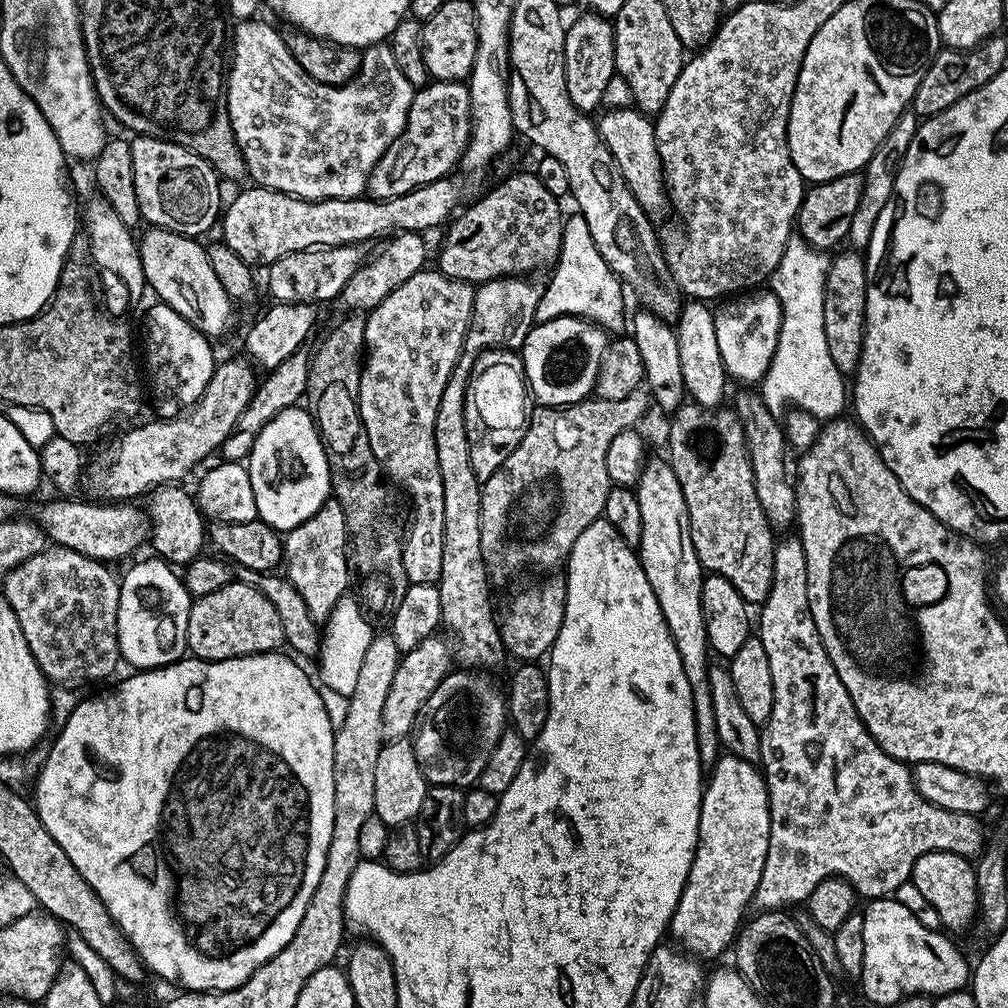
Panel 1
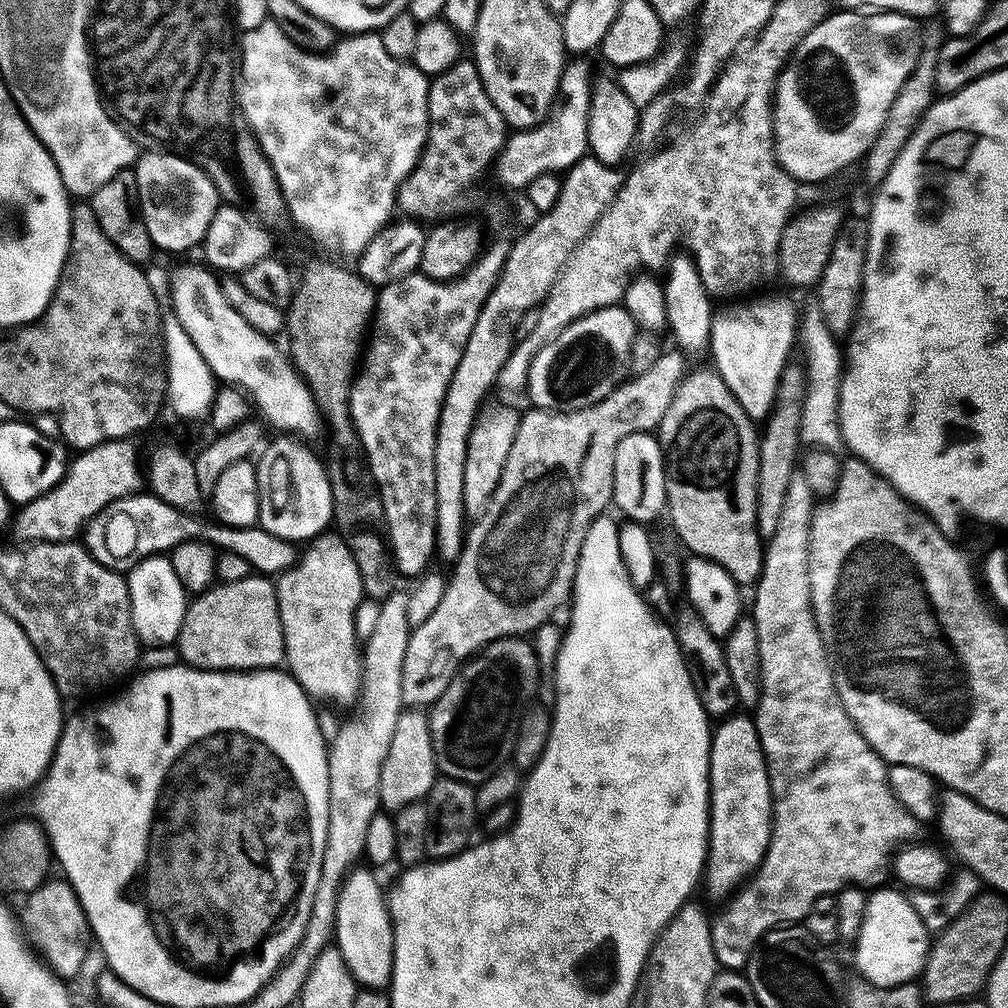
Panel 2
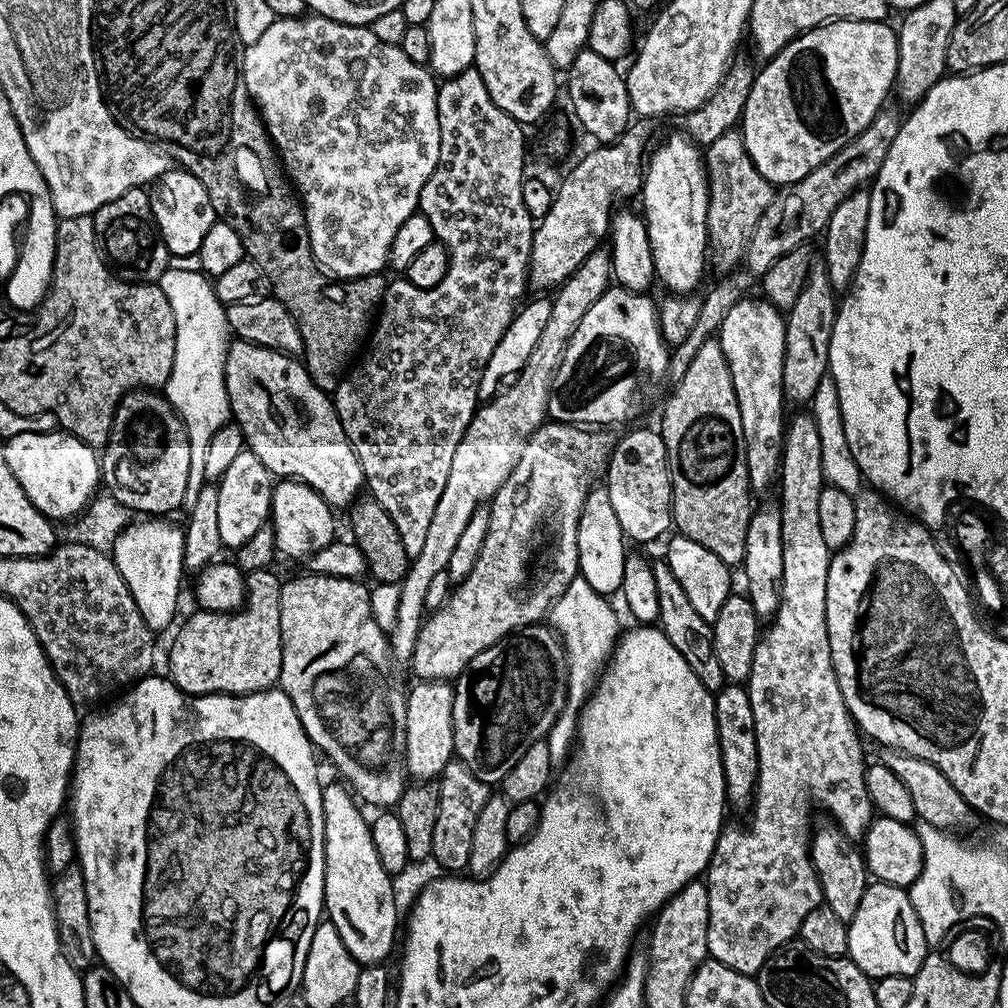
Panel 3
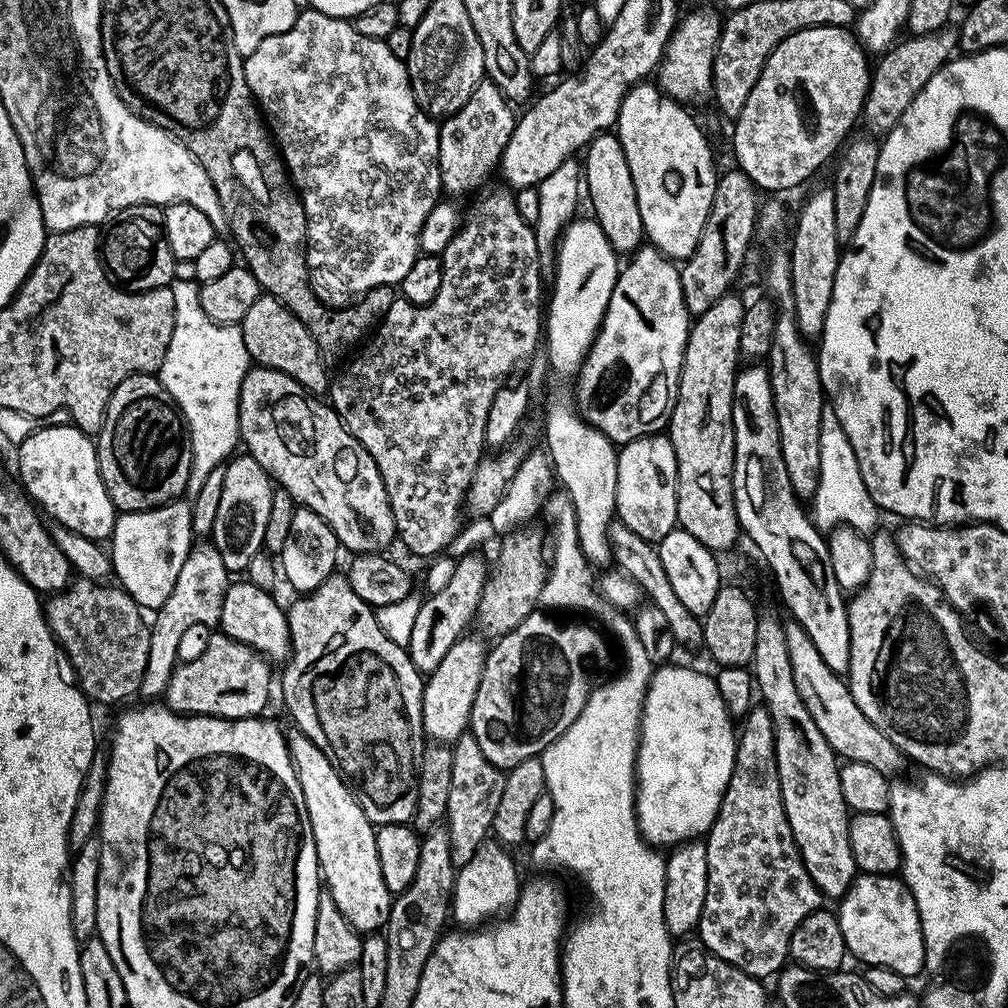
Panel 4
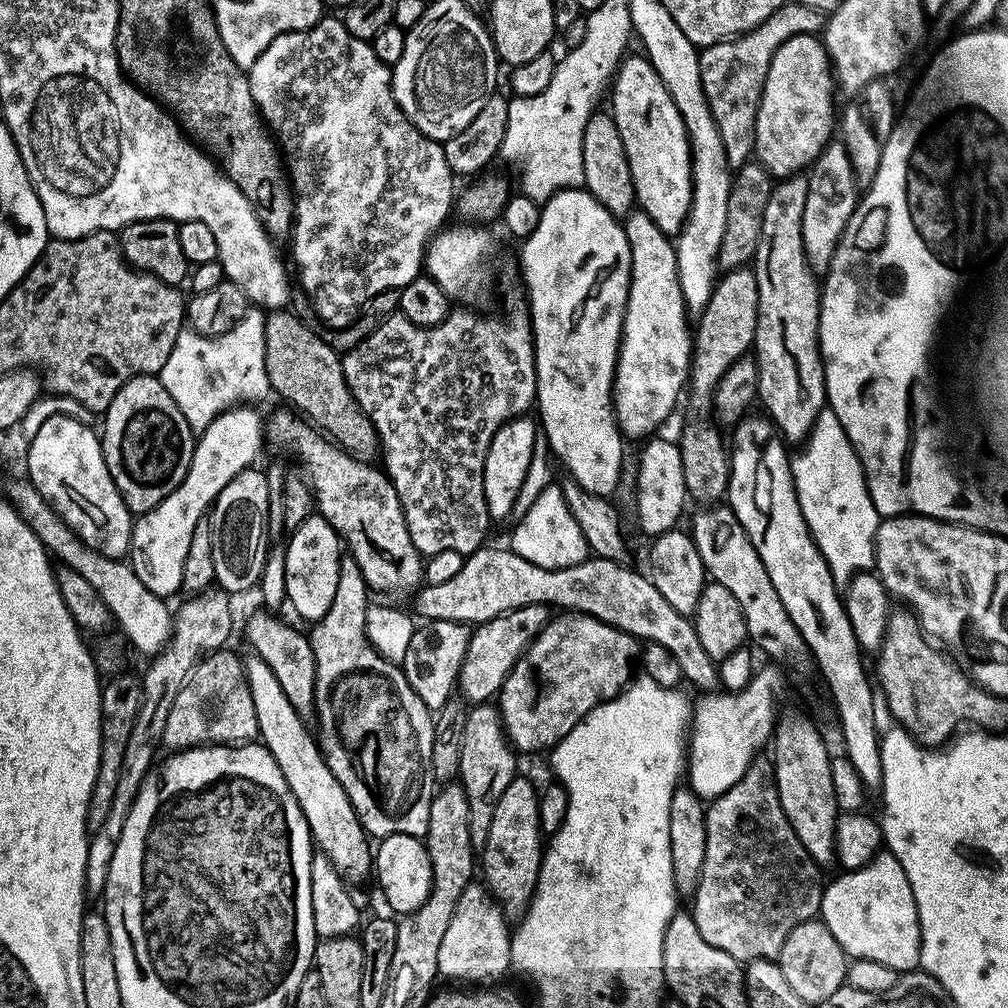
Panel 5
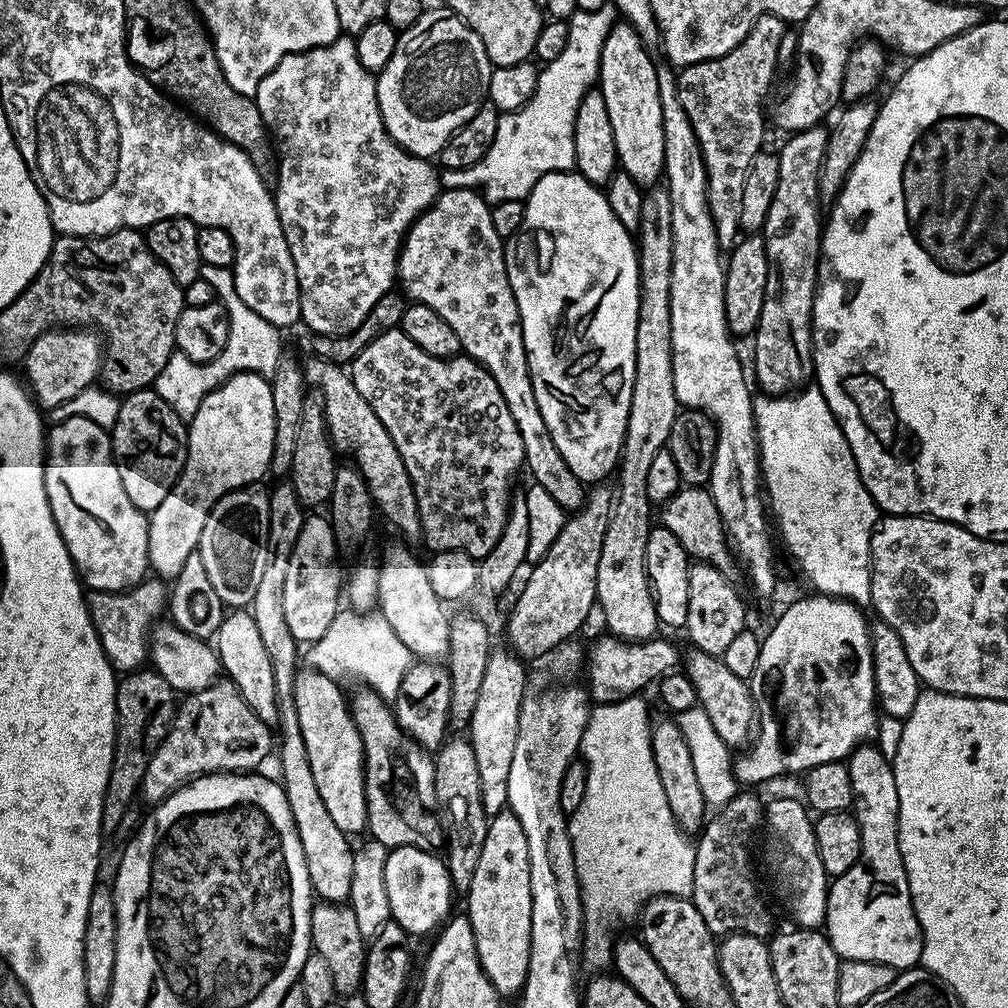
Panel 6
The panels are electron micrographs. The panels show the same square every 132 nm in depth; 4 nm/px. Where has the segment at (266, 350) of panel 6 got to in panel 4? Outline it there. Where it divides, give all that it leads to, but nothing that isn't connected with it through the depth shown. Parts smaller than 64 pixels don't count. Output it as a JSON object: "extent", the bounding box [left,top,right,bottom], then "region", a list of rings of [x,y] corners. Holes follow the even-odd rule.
{"extent":[158,278,250,498],"region":[[[177,278],[170,285],[174,294],[174,334],[170,334],[170,346],[166,346],[166,358],[162,358],[158,379],[179,406],[188,429],[192,469],[186,492],[193,498],[210,472],[223,465],[241,443],[240,391],[250,361],[240,325],[219,324],[206,318],[197,281],[187,279]]]}

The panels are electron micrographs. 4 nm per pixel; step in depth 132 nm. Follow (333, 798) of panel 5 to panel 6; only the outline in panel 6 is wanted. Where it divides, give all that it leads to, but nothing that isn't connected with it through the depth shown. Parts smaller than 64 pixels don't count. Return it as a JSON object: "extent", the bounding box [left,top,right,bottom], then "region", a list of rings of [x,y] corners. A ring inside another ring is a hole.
{"extent":[214,611,280,725],"region":[[[229,611],[215,634],[214,647],[220,658],[221,669],[242,694],[246,706],[250,706],[250,710],[254,710],[254,714],[258,714],[264,724],[275,725],[279,721],[280,711],[274,690],[274,666],[272,659],[266,654],[261,636],[258,635],[258,625],[254,623],[251,611]]]}

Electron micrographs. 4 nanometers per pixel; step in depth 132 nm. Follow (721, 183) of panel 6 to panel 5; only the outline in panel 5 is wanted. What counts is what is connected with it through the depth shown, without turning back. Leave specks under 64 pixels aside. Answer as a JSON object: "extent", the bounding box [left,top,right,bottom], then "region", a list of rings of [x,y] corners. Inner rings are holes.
{"extent":[700,2,825,169],"region":[[[785,2],[780,8],[774,10],[763,22],[750,31],[726,40],[719,40],[709,48],[700,52],[700,78],[702,90],[706,96],[706,102],[710,108],[710,114],[714,116],[714,122],[718,126],[718,134],[722,136],[722,146],[726,148],[726,158],[733,169],[741,168],[743,164],[749,163],[753,155],[752,135],[756,125],[756,115],[760,105],[760,95],[766,82],[766,72],[770,62],[776,53],[776,47],[786,42],[791,36],[803,36],[805,34],[816,34],[823,29],[825,17],[819,11],[803,2]]]}

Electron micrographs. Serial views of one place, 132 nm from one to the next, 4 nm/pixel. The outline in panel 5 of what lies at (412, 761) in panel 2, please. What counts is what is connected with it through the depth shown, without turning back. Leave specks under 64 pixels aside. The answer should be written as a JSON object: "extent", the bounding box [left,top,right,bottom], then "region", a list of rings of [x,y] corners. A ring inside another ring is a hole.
{"extent":[458,604,550,705],"region":[[[531,604],[522,606],[518,610],[510,610],[493,620],[487,620],[484,624],[475,625],[471,629],[464,661],[460,666],[460,677],[458,679],[458,692],[469,705],[483,704],[491,701],[499,693],[504,680],[510,674],[510,670],[516,664],[518,657],[528,648],[528,643],[543,630],[550,619],[549,609],[542,604]]]}

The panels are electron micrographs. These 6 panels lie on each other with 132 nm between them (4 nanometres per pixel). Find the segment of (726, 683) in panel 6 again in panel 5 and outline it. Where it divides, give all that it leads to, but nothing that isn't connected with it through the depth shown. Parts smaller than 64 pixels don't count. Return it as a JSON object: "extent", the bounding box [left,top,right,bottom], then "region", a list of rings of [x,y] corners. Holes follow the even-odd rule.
{"extent":[415,548,720,690],"region":[[[480,548],[463,557],[461,569],[454,578],[438,585],[425,583],[415,593],[415,615],[424,620],[445,620],[475,626],[522,606],[557,604],[560,610],[593,616],[595,620],[628,632],[637,641],[666,646],[666,650],[674,654],[678,666],[682,666],[684,680],[696,688],[704,688],[700,690],[712,690],[720,684],[717,661],[702,650],[695,623],[689,617],[678,614],[678,610],[674,610],[674,606],[658,594],[658,586],[654,586],[643,571],[635,572],[619,559],[599,558],[589,558],[569,568],[543,568],[504,548]]]}

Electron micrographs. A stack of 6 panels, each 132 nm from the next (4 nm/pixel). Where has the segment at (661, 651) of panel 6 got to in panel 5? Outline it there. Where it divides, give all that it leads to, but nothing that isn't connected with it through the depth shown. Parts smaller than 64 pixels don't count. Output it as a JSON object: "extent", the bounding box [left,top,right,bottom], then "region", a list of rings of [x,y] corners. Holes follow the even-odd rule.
{"extent":[498,614,642,753],"region":[[[560,614],[560,617],[549,619],[542,631],[538,633],[530,643],[528,648],[518,659],[516,664],[510,670],[510,674],[504,680],[504,685],[501,686],[498,693],[498,707],[500,710],[500,720],[504,723],[504,734],[508,738],[508,743],[512,745],[517,753],[523,752],[540,752],[551,749],[561,738],[566,734],[570,734],[570,730],[574,730],[574,726],[580,719],[582,719],[588,711],[598,704],[604,703],[605,700],[612,700],[623,692],[628,687],[630,681],[633,679],[634,671],[632,672],[632,663],[637,663],[638,657],[641,655],[642,648],[635,636],[628,632],[618,630],[614,626],[610,626],[601,620],[595,620],[593,616],[581,616],[579,614]]]}

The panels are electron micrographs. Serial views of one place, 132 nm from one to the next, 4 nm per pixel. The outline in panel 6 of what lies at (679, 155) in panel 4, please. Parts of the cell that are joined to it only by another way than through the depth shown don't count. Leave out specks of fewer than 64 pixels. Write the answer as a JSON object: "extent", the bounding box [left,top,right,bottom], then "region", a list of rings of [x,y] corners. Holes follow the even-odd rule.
{"extent":[598,22,664,186],"region":[[[617,22],[612,27],[612,33],[606,38],[606,42],[602,46],[602,58],[600,59],[600,78],[598,81],[598,91],[602,94],[602,98],[606,98],[606,111],[610,114],[610,126],[614,126],[614,146],[616,147],[616,158],[619,167],[630,178],[634,178],[637,184],[641,186],[652,186],[657,183],[656,179],[661,179],[664,170],[664,139],[662,138],[662,102],[658,98],[658,78],[656,77],[657,61],[652,61],[653,53],[644,47],[644,44],[638,38],[638,34],[630,25]]]}

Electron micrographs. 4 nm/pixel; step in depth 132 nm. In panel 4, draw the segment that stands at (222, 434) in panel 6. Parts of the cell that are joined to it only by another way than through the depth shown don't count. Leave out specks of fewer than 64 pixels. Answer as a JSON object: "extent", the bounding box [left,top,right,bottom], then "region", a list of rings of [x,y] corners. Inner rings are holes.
{"extent":[110,498,192,610],"region":[[[177,498],[160,508],[145,512],[120,512],[110,537],[112,571],[119,587],[131,596],[141,609],[155,610],[170,598],[178,570],[186,562],[186,554],[192,549],[192,505],[187,499]]]}

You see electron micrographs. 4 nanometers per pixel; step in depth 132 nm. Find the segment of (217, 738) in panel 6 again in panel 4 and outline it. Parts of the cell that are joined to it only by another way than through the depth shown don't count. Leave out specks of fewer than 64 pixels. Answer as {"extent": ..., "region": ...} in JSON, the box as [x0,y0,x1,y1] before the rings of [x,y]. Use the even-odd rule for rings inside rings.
{"extent":[163,634,274,720],"region":[[[223,634],[215,635],[205,642],[204,649],[193,660],[185,659],[177,663],[163,699],[173,712],[186,716],[217,716],[223,720],[245,720],[251,716],[260,716],[268,704],[268,695],[271,694],[272,688],[274,692],[273,665],[264,659],[261,652],[255,652],[250,646]]]}

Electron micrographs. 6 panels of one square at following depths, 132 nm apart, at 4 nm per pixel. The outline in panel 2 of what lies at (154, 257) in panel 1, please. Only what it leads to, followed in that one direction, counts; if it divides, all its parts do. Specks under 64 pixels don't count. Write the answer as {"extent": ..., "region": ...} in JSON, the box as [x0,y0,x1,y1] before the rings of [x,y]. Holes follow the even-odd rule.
{"extent":[170,264,322,438],"region":[[[180,264],[170,272],[172,282],[172,312],[178,318],[178,322],[182,322],[182,330],[186,330],[186,334],[190,334],[190,342],[194,342],[194,346],[198,346],[198,354],[202,354],[202,358],[206,362],[206,366],[210,366],[213,376],[221,385],[232,385],[234,388],[241,390],[244,396],[250,401],[251,407],[260,411],[259,419],[263,421],[269,429],[277,428],[275,431],[280,434],[291,434],[297,438],[309,438],[308,436],[316,436],[322,432],[322,417],[320,407],[316,404],[316,399],[312,396],[312,391],[308,389],[308,384],[301,378],[300,373],[296,370],[296,365],[292,363],[289,353],[283,347],[276,345],[277,341],[270,336],[264,336],[258,330],[254,330],[254,326],[250,326],[250,322],[246,322],[242,318],[242,314],[238,314],[238,310],[234,310],[234,306],[230,306],[230,302],[226,302],[226,294],[222,294],[220,289],[220,280],[215,271],[209,270],[207,267],[196,264]]]}

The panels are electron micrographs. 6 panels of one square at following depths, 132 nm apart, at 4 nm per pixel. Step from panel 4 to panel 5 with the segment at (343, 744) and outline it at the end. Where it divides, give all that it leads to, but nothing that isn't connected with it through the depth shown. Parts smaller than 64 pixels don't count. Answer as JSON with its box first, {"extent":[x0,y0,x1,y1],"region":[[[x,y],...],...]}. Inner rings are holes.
{"extent":[310,554,434,838],"region":[[[350,554],[341,555],[340,558],[340,577],[338,578],[338,590],[334,590],[334,602],[330,602],[330,610],[321,620],[315,621],[311,625],[310,639],[312,650],[314,652],[314,662],[316,663],[316,681],[314,682],[314,721],[320,727],[318,731],[318,743],[320,751],[324,754],[324,760],[330,766],[334,778],[346,790],[354,810],[360,816],[360,824],[365,832],[372,838],[383,838],[390,834],[410,834],[411,836],[424,837],[430,822],[430,802],[434,795],[434,777],[432,774],[432,763],[430,762],[430,742],[432,741],[432,721],[433,713],[410,690],[410,682],[406,682],[406,674],[399,663],[390,661],[384,657],[372,643],[368,640],[366,634],[366,614],[370,607],[370,589],[368,584],[362,578],[362,570],[358,570],[358,562]]]}

